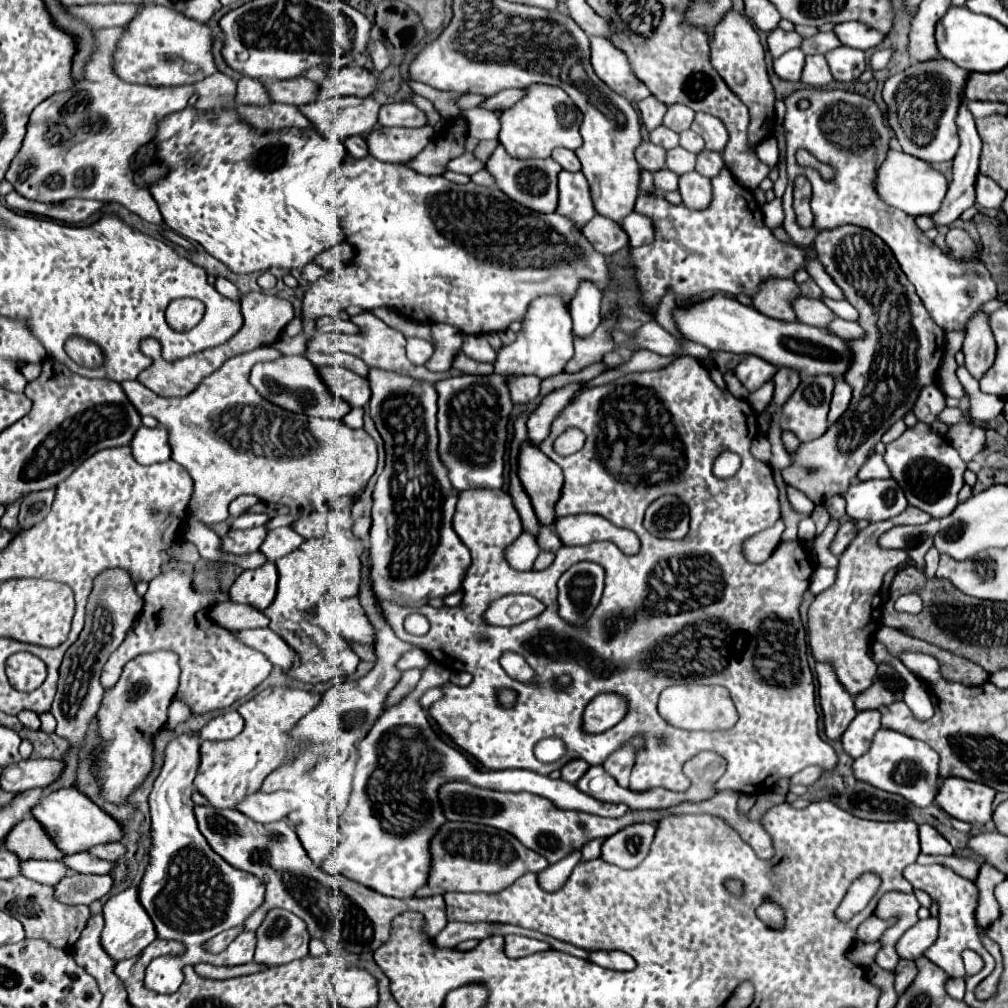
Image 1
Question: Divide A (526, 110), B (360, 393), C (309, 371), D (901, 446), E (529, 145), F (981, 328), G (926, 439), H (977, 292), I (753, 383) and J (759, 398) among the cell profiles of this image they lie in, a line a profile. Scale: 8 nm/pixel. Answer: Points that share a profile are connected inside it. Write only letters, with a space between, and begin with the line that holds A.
A E
B
C
D G
F
H
I
J

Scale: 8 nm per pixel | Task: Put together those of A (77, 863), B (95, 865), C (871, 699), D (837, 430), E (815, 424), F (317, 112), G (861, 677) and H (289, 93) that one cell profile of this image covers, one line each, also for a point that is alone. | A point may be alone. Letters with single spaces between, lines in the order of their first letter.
A B
C
D
E
F
G
H

